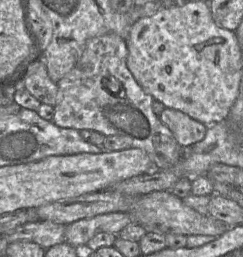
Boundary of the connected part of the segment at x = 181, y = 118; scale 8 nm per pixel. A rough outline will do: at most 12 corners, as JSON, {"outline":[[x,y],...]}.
{"outline":[[170,108],[161,122],[181,147],[204,139],[207,126]]}

